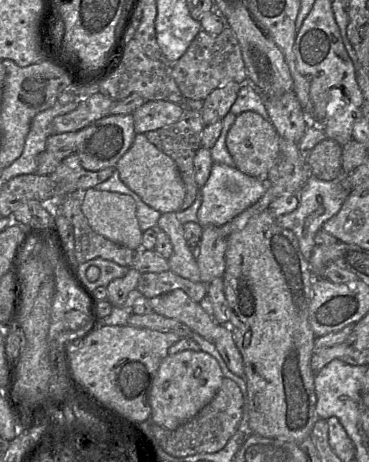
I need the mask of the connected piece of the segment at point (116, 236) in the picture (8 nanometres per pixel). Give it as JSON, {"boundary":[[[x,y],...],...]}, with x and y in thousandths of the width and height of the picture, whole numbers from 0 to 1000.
{"boundary":[[[247,407],[222,420],[222,457],[268,509],[366,543],[385,539],[388,502],[355,424]]]}

